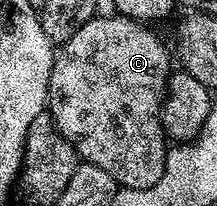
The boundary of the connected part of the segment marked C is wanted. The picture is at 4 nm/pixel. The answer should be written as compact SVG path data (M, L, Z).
M94 16L91 20L87 20L87 24L83 24L76 30L66 42L60 43L59 53L53 59L53 67L51 68L51 76L49 77L49 101L47 103L47 112L53 118L53 123L57 125L57 131L64 136L77 150L78 159L95 164L99 168L103 168L103 172L110 174L116 180L118 187L130 190L131 188L151 188L151 184L155 184L155 180L159 180L159 176L163 176L163 168L165 167L165 156L167 153L167 137L164 128L161 126L161 107L166 98L166 86L171 75L171 67L169 68L169 54L171 58L171 50L161 43L161 38L156 34L156 29L150 28L146 23L139 22L135 18L123 18L120 16L112 16L113 18L101 18L102 16Z

